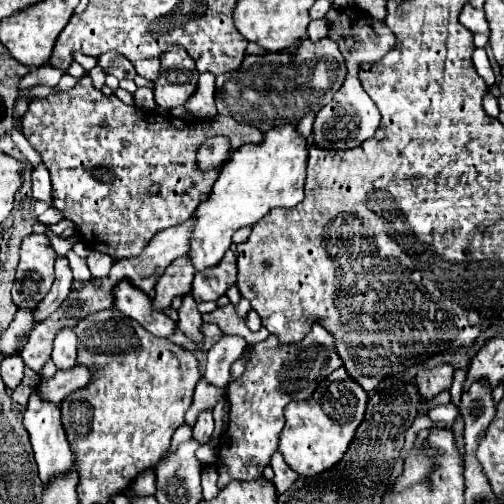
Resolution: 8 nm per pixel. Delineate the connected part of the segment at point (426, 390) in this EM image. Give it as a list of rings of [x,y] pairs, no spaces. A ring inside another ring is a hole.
[[[440,364],[436,368],[420,372],[416,376],[418,392],[424,398],[432,398],[432,396],[440,394],[442,390],[448,390],[450,384],[452,384],[452,374],[454,374],[454,368],[450,364]]]

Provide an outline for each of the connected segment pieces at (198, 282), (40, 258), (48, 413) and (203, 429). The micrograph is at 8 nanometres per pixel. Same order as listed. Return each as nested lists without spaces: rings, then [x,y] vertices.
[[[230,250],[222,258],[218,268],[210,268],[210,272],[196,272],[192,282],[192,294],[196,302],[202,300],[218,300],[226,294],[226,288],[236,282],[236,254]]]
[[[30,234],[20,244],[20,264],[12,286],[18,308],[36,308],[54,282],[56,252],[44,234]]]
[[[32,394],[28,400],[28,408],[24,412],[24,426],[30,434],[40,480],[44,486],[50,486],[54,476],[64,476],[74,468],[74,456],[72,456],[70,444],[66,440],[66,434],[64,434],[64,428],[60,422],[60,408],[56,404],[48,404],[48,402],[40,400],[38,394]]]
[[[202,410],[198,414],[198,420],[194,424],[194,438],[202,444],[206,444],[212,436],[212,430],[214,430],[214,420],[212,420],[212,410]]]

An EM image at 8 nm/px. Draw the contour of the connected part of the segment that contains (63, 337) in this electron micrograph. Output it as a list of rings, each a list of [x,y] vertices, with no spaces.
[[[62,328],[54,338],[52,360],[58,368],[68,370],[76,366],[76,334],[72,328]]]

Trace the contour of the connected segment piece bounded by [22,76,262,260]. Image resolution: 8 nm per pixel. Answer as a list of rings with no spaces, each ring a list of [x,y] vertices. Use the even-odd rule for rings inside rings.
[[[84,76],[70,90],[54,92],[47,98],[32,98],[26,120],[22,120],[24,136],[36,152],[42,154],[44,166],[52,178],[54,208],[62,210],[72,220],[92,250],[104,252],[114,260],[138,256],[152,236],[158,232],[186,222],[194,208],[206,200],[210,184],[218,178],[218,172],[200,172],[196,168],[196,148],[214,134],[226,134],[232,140],[232,150],[248,142],[260,142],[262,132],[254,126],[236,124],[230,116],[214,116],[212,120],[182,120],[170,114],[156,114],[136,106],[124,104],[118,96],[104,96],[92,88],[90,78]],[[160,182],[160,194],[152,196],[148,186]]]

